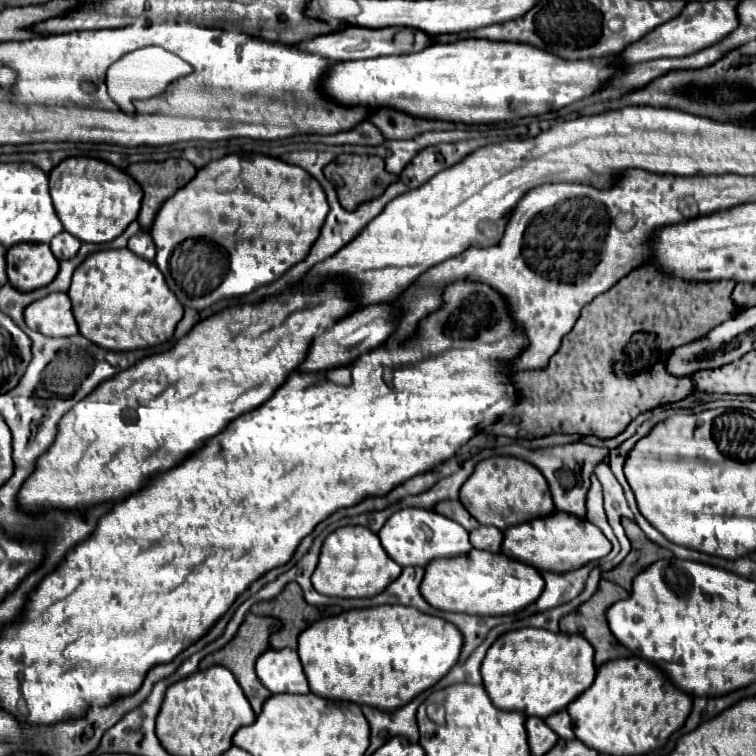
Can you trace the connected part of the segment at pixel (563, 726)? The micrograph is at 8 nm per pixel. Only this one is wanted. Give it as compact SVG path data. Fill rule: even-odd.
M566 709L558 711L558 713L552 713L552 717L546 719L548 721L548 727L552 731L556 731L562 739L574 739L574 729L572 729L572 719L568 715Z

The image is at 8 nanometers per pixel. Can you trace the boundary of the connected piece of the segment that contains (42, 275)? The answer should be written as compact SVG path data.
M20 243L6 253L8 281L20 291L34 291L54 281L58 259L46 243Z

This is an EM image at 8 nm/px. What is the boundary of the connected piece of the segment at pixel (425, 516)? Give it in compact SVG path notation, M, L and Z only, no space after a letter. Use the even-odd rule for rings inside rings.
M406 507L396 511L384 527L378 531L378 537L382 541L382 547L386 553L400 565L400 567L424 567L432 559L438 557L454 557L460 553L468 553L472 549L468 531L458 525L456 521L450 521L448 517L436 513L434 509L422 509L422 507Z

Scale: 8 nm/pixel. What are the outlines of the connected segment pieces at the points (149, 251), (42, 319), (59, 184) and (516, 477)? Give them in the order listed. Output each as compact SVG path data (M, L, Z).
M140 231L136 233L134 237L130 237L128 241L128 249L132 249L136 255L148 259L148 261L154 261L154 255L156 255L156 245L152 241L152 235L148 231Z
M50 293L44 299L30 303L24 317L30 329L48 337L70 337L78 333L68 293Z
M66 157L50 173L50 195L64 229L84 243L108 243L116 239L136 217L142 203L142 187L126 171L94 157Z
M496 455L480 461L472 477L460 489L460 503L480 525L494 525L500 531L536 517L546 517L554 511L554 501L544 475L532 463L512 455Z

